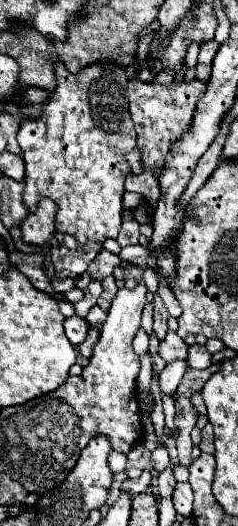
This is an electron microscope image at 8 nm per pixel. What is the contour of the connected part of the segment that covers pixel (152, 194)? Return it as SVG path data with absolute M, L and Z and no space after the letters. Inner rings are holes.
M130 80L128 84L128 98L130 98L130 114L134 120L134 128L138 134L138 152L144 162L144 172L134 174L130 172L126 176L126 190L138 192L148 206L154 210L156 200L160 198L160 182L158 174L160 168L164 168L164 156L168 154L168 148L188 130L188 124L192 124L192 112L196 110L196 100L204 96L204 82L190 82L190 84L144 84L140 80Z

